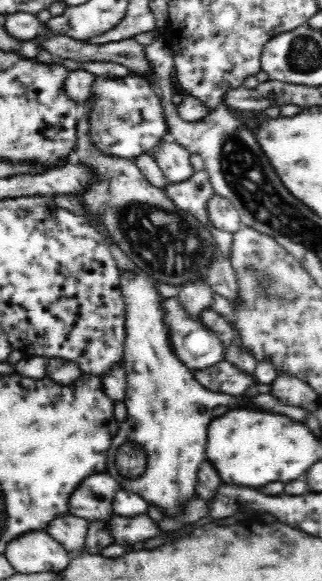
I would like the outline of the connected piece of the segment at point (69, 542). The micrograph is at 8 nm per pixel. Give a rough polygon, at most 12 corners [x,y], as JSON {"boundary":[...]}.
{"boundary":[[63,514],[45,532],[73,556],[83,552],[89,522]]}

